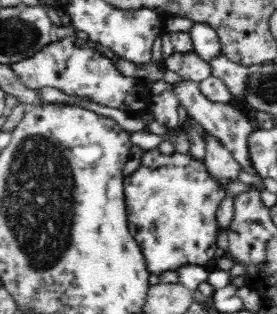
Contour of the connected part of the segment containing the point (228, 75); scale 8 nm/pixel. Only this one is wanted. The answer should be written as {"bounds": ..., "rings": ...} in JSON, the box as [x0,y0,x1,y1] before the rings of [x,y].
{"bounds":[209,53,250,104],"rings":[[[219,53],[209,65],[212,76],[218,77],[228,87],[235,102],[239,104],[238,97],[242,97],[242,92],[245,91],[245,81],[248,80],[250,67],[228,60],[224,53]]]}

